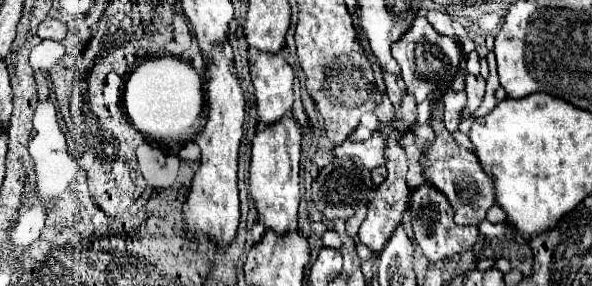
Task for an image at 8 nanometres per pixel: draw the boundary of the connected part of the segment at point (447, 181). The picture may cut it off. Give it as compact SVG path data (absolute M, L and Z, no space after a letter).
M441 101L431 113L431 129L435 133L435 143L423 149L421 159L421 175L429 185L439 189L451 203L455 211L455 223L457 225L479 225L485 219L485 213L489 207L495 205L493 197L493 179L491 175L483 173L477 157L473 151L461 147L451 133L447 133L443 125L443 105Z

